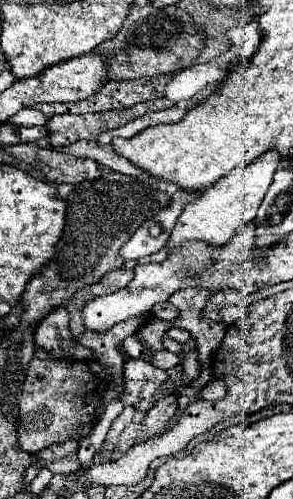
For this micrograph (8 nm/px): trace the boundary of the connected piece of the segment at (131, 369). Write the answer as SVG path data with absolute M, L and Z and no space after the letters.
M127 360L123 366L125 380L155 380L159 384L167 382L167 372L155 368L145 360Z

